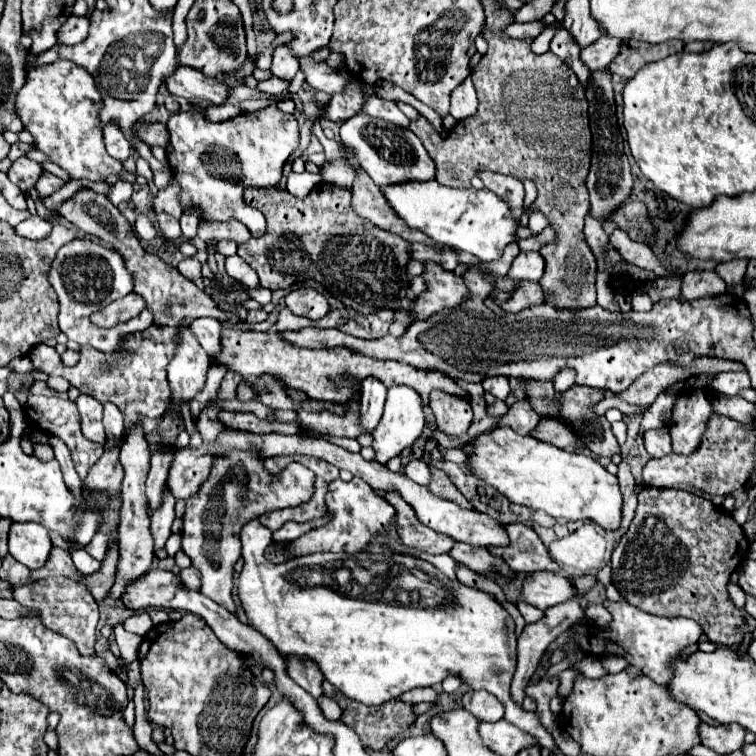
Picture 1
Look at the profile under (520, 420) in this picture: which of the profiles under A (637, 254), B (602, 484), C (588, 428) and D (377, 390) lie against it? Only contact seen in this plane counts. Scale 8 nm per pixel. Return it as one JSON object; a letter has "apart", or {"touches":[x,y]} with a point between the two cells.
{"A":"apart","B":{"touches":[513,430]},"C":{"touches":[532,408]},"D":"apart"}

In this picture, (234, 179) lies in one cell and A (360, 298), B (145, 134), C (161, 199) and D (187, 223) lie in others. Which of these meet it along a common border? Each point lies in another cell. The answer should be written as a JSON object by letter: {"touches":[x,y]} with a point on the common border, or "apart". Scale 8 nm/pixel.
{"A":{"touches":[257,208]},"B":{"touches":[168,135]},"C":{"touches":[179,193]},"D":{"touches":[195,207]}}

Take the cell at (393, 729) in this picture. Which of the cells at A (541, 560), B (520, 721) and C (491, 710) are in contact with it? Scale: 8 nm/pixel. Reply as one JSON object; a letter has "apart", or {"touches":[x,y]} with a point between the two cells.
{"A":"apart","B":{"touches":[357,700]},"C":"apart"}

